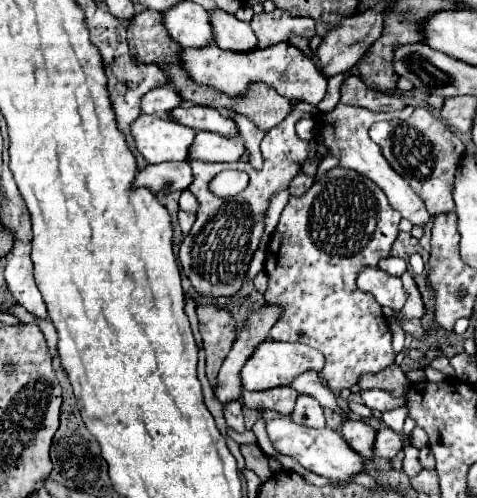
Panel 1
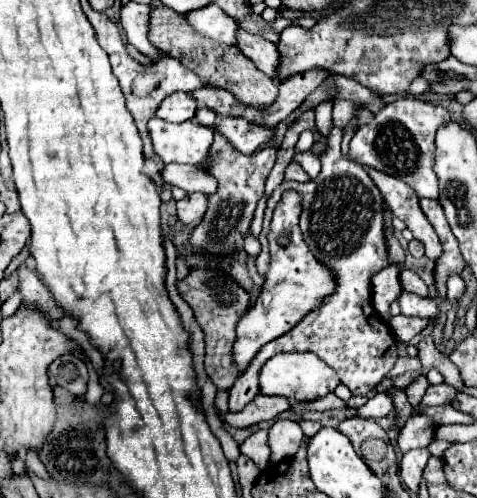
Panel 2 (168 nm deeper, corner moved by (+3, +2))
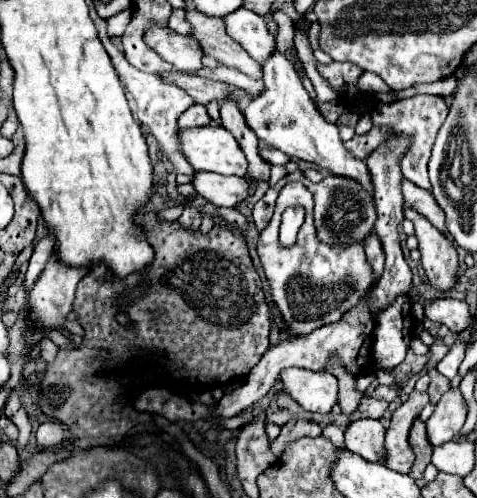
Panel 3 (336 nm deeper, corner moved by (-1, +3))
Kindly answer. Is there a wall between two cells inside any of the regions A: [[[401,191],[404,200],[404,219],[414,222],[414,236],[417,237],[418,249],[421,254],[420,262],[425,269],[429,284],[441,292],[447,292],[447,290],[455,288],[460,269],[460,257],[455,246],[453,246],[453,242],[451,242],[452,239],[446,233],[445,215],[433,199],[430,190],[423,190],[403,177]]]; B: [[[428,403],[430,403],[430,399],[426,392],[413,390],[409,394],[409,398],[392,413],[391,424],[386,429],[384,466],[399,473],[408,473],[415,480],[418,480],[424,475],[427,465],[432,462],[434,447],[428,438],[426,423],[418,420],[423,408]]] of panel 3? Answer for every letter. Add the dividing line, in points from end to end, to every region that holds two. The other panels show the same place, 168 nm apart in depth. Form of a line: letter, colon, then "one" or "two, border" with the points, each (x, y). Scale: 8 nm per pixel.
A: two, border (404, 209), (412, 209), (446, 234)
B: two, border (417, 420), (411, 425), (407, 437), (407, 441), (414, 454), (414, 459), (408, 473)

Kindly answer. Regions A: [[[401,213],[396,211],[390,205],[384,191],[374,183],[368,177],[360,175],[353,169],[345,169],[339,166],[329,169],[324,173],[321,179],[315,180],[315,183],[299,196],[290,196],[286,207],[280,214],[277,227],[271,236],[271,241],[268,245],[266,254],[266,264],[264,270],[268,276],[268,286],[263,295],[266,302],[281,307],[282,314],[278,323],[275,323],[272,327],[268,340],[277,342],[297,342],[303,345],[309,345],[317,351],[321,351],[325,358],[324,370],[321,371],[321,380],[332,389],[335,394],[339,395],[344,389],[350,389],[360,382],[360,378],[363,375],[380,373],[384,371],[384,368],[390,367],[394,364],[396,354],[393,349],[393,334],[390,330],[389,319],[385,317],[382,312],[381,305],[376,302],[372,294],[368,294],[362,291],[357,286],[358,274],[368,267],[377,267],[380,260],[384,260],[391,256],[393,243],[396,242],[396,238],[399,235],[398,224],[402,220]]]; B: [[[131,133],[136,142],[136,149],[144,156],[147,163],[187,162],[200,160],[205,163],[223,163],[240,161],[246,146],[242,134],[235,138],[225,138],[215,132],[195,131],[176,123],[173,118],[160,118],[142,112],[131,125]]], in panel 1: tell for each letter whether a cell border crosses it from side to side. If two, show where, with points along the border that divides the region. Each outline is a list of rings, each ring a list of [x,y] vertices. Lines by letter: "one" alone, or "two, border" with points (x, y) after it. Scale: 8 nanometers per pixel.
A: one
B: two, border (197, 132), (190, 145), (187, 161)

